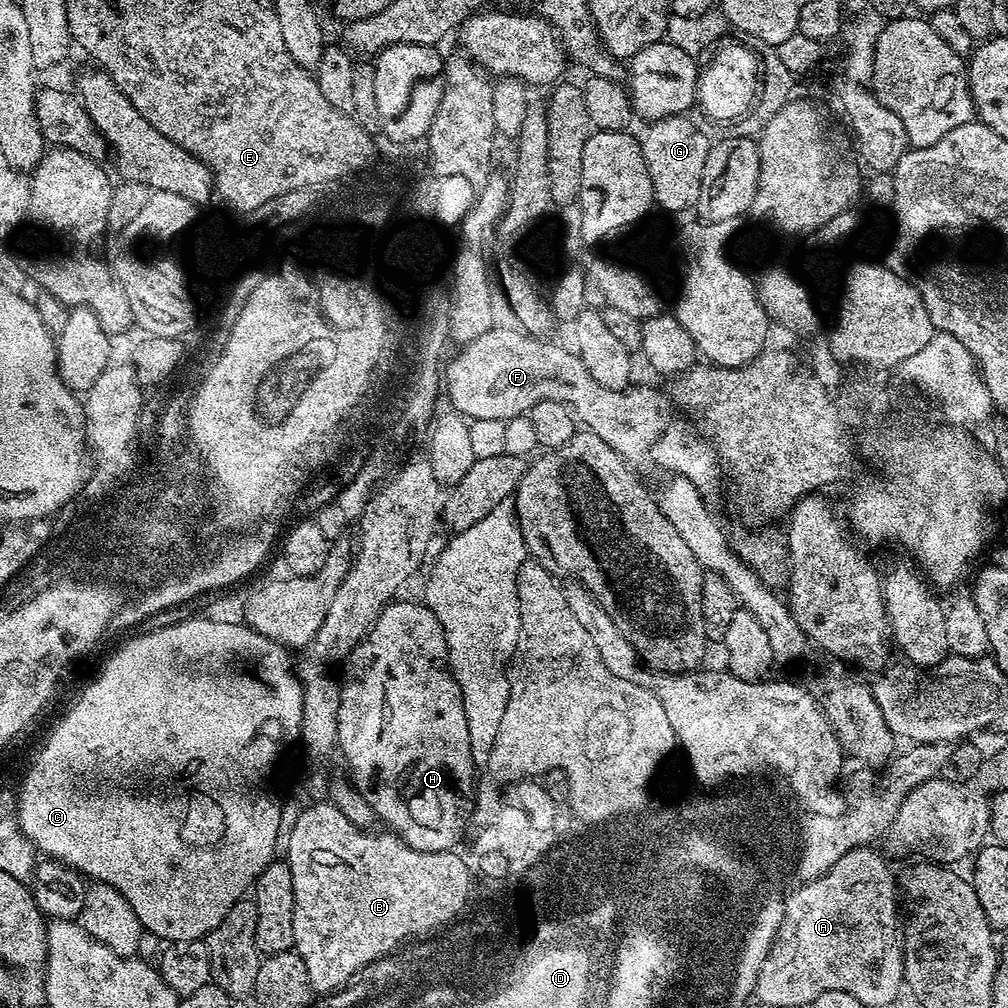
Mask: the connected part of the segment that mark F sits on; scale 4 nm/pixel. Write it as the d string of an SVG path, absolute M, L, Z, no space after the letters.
M494 326L488 332L483 332L481 336L475 336L474 339L467 341L467 344L471 346L472 352L468 352L468 360L464 360L464 364L460 364L460 368L456 368L456 380L452 380L452 385L446 388L446 396L456 396L456 403L460 404L460 415L467 418L469 421L485 420L486 418L494 418L495 420L502 420L505 422L512 422L515 416L531 413L532 407L538 402L543 400L553 400L554 402L562 402L567 404L571 411L576 413L576 419L587 431L598 434L598 438L602 438L602 442L606 442L606 446L610 446L615 450L619 456L623 456L629 464L633 466L639 466L641 464L644 468L661 468L664 474L671 474L674 476L685 476L694 482L694 486L701 490L707 490L712 483L716 480L716 468L718 469L718 457L715 448L708 443L707 439L699 431L691 432L678 417L672 413L672 404L659 392L656 388L636 388L636 386L629 386L623 391L606 389L605 386L600 386L598 382L594 380L593 375L583 364L583 360L580 355L577 355L575 351L570 350L567 352L564 348L555 348L552 344L543 344L543 339L533 338L527 331L521 330L519 327L513 326L513 328L500 328L500 326Z

